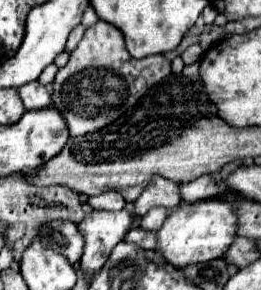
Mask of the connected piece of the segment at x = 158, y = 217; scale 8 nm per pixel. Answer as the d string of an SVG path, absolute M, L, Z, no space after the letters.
M154 208L146 216L140 218L140 228L142 230L154 230L156 232L162 226L162 222L166 220L166 216L168 216L168 210L166 208Z

